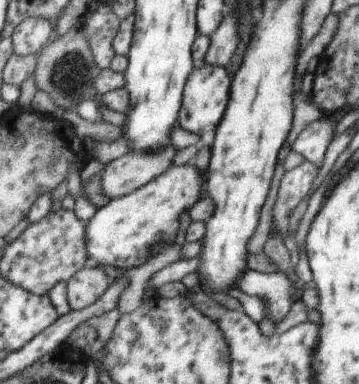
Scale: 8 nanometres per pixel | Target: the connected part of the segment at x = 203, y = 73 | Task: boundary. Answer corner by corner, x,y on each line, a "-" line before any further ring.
205,64
203,68
197,66
185,89
184,106
180,112
179,124
183,128
200,135
211,130
211,124
213,124
213,130
215,130
221,124
223,114
229,106
231,84
233,84
233,78
231,78
227,68
223,68
223,66
217,68
217,66
211,66
211,64

